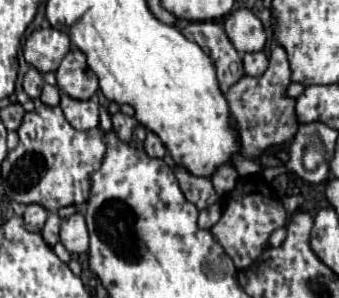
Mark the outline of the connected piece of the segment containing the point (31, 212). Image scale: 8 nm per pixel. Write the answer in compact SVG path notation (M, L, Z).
M27 205L25 213L23 213L23 219L25 219L25 227L29 231L41 233L41 229L47 221L47 209L43 209L41 205Z

